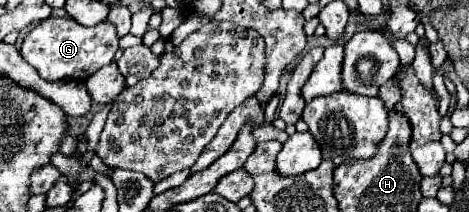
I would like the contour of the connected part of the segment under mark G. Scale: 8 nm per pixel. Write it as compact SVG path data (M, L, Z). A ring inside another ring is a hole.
M49 17L31 29L21 45L21 55L45 81L81 79L85 81L97 69L109 65L119 49L119 35L113 23L103 21L95 27L83 27L71 17Z

